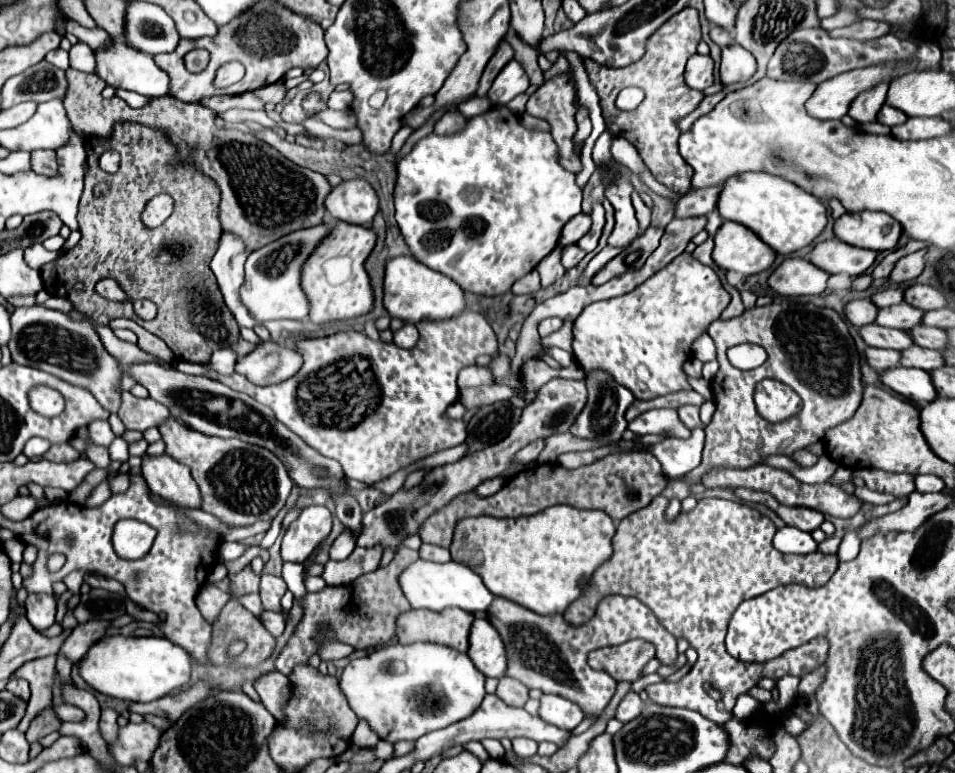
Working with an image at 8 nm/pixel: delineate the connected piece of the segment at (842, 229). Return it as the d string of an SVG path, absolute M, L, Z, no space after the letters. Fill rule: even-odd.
M847 212L835 220L833 234L851 246L883 252L897 246L901 226L897 226L897 222L883 212Z

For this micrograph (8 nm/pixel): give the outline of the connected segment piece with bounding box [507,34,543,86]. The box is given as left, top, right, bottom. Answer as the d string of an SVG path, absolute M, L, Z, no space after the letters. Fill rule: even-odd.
M509 34L509 36L507 36L507 42L513 46L515 58L523 64L523 68L525 68L531 84L543 86L543 72L541 72L541 68L539 68L539 64L537 64L537 52L535 52L533 48L525 46L525 42L521 42L521 40L517 38L517 34Z

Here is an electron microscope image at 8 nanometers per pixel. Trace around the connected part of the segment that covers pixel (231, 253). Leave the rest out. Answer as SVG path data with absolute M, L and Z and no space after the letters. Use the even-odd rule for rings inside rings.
M223 232L219 238L219 248L211 260L211 270L217 276L217 284L223 292L225 304L233 312L239 326L253 328L257 322L253 320L253 316L249 316L249 312L245 312L245 308L241 308L239 300L239 288L243 284L243 264L247 256L249 250L245 242L231 232Z

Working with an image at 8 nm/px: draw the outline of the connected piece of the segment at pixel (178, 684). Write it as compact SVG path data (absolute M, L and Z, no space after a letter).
M121 634L105 636L87 650L83 660L79 660L79 676L93 690L131 702L153 702L161 696L167 696L187 686L189 674L191 674L189 654L181 646L159 636L149 638Z

